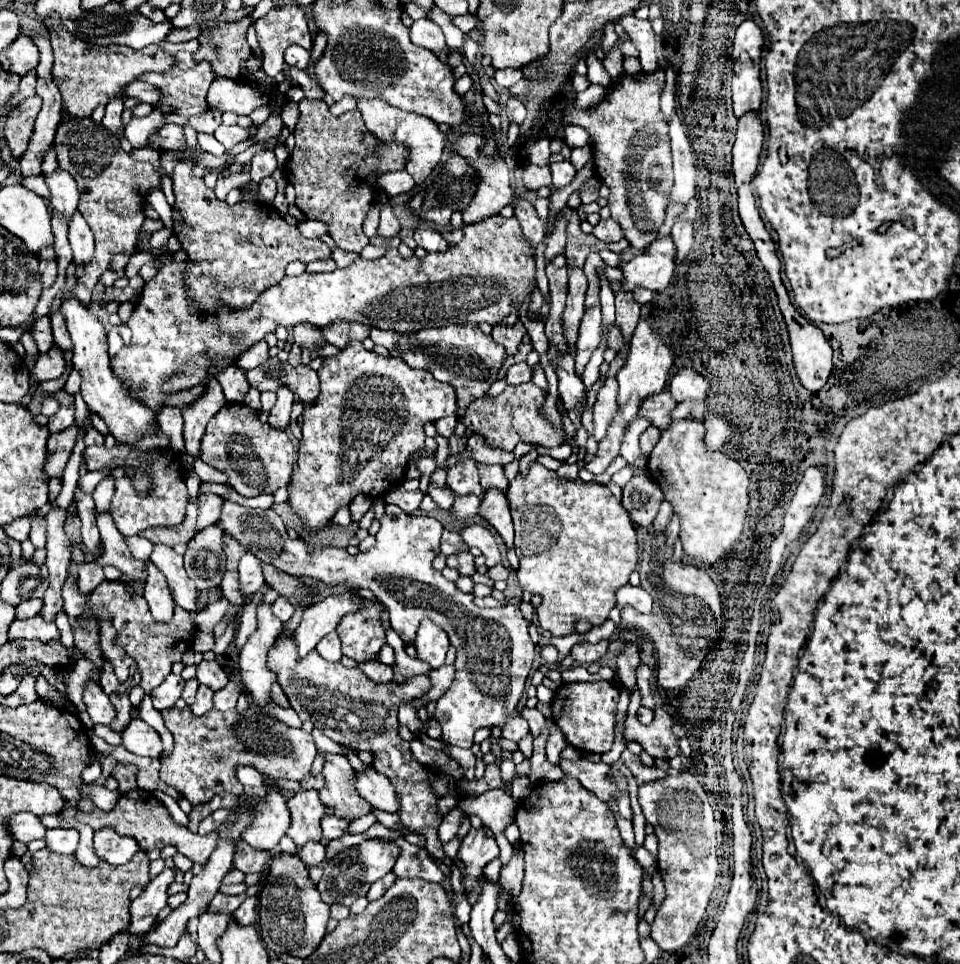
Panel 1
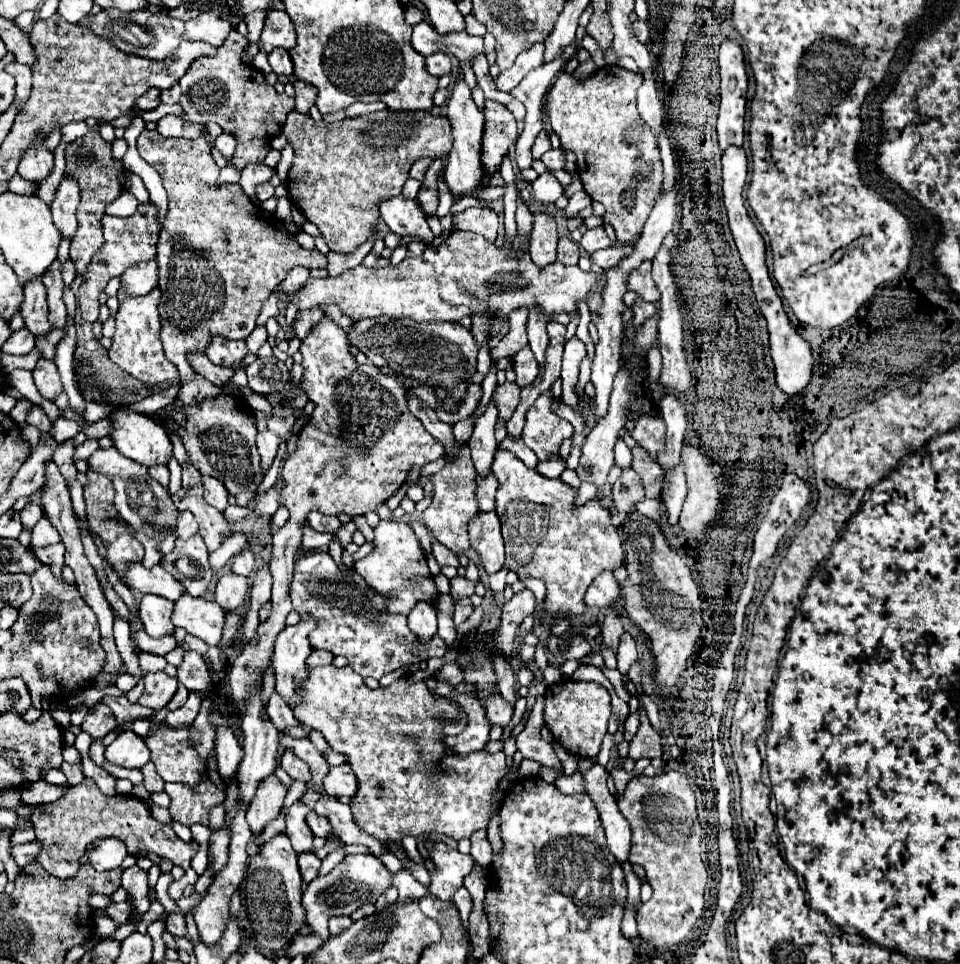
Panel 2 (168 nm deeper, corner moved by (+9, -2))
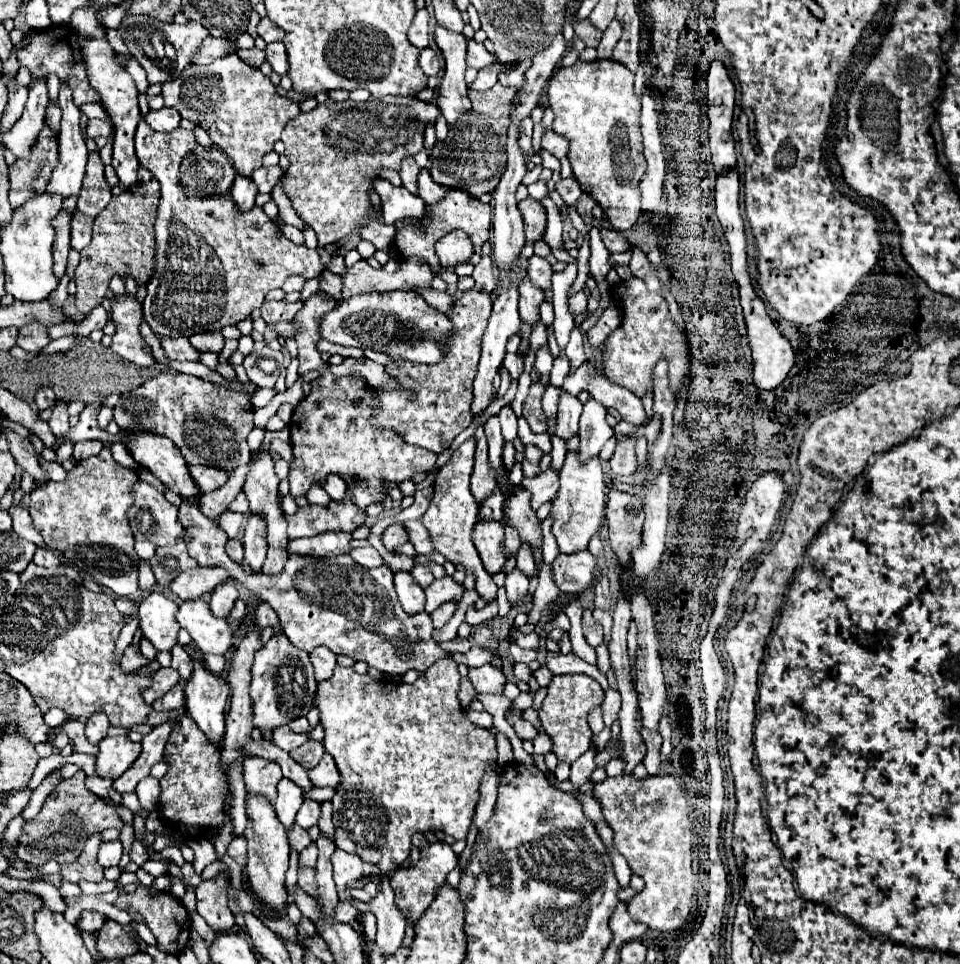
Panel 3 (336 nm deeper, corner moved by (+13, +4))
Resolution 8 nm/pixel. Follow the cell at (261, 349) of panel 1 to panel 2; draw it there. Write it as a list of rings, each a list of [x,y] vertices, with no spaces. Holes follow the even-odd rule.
[[[213,339],[211,345],[207,347],[207,357],[215,365],[225,365],[225,367],[239,367],[241,361],[249,355],[247,343],[243,339],[231,341],[231,339]]]

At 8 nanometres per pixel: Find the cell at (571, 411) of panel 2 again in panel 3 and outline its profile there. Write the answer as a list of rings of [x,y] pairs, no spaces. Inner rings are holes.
[[[549,469],[539,473],[537,477],[523,477],[521,487],[531,493],[531,509],[537,511],[543,503],[551,501],[551,497],[557,493],[559,475],[553,469]]]

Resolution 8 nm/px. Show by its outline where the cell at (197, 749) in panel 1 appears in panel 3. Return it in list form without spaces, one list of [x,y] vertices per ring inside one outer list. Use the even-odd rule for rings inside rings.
[[[309,739],[305,745],[301,745],[301,749],[295,749],[293,753],[289,753],[299,765],[303,765],[305,769],[315,767],[321,761],[321,755],[325,753],[323,743],[321,741],[313,741]]]

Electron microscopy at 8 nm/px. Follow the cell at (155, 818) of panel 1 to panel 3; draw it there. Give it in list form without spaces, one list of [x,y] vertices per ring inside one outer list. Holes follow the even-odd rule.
[[[77,771],[73,777],[61,781],[53,789],[53,793],[45,799],[41,811],[33,819],[25,821],[21,835],[17,837],[15,853],[27,865],[45,865],[51,859],[57,861],[59,865],[61,863],[73,863],[75,857],[83,849],[83,841],[87,841],[87,837],[91,833],[105,831],[109,827],[121,829],[123,821],[117,817],[115,807],[107,805],[97,795],[87,791],[85,773]]]

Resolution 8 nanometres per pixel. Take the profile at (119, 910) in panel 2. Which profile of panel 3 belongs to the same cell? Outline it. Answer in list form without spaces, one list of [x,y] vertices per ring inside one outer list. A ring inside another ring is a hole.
[[[83,911],[83,913],[81,913],[81,917],[79,917],[79,921],[75,923],[75,927],[77,927],[79,931],[97,931],[97,929],[101,929],[101,927],[103,927],[103,921],[105,921],[105,917],[103,917],[103,915]]]

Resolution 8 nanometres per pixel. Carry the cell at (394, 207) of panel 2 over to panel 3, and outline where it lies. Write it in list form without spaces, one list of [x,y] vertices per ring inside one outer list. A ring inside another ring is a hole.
[[[375,179],[373,189],[379,193],[383,203],[383,219],[387,225],[405,217],[423,217],[425,203],[405,187],[395,187],[387,179]]]

